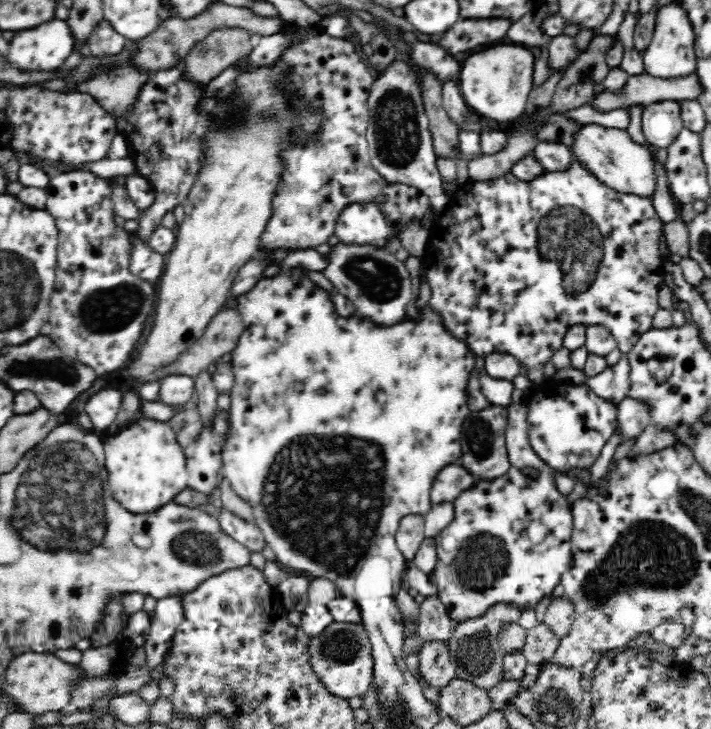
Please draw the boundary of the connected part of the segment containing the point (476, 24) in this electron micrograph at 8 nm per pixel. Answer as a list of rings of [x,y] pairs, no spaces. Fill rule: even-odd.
[[[509,18],[458,20],[440,38],[440,47],[448,54],[471,52],[479,46],[507,40],[507,32],[514,24]]]

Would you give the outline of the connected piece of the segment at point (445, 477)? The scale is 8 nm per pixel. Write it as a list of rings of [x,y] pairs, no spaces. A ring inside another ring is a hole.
[[[459,463],[446,465],[438,471],[430,488],[431,505],[438,506],[453,500],[465,490],[468,490],[476,481]]]

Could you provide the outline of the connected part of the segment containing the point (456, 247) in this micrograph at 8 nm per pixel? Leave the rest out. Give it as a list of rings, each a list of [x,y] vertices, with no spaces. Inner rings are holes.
[[[574,161],[572,164],[572,168],[570,170],[566,170],[566,172],[546,172],[542,174],[540,177],[536,177],[531,181],[521,181],[516,178],[513,173],[506,173],[505,176],[496,177],[495,179],[484,180],[484,182],[472,182],[470,186],[466,184],[466,192],[457,191],[450,198],[450,204],[446,204],[448,207],[448,216],[440,216],[436,221],[436,224],[432,226],[432,231],[430,232],[430,237],[427,240],[429,248],[427,250],[427,254],[424,255],[421,259],[426,264],[426,283],[430,287],[430,291],[432,291],[430,301],[428,302],[429,307],[434,311],[436,315],[440,315],[441,326],[444,326],[444,330],[448,331],[448,334],[456,337],[458,340],[464,341],[470,351],[473,354],[485,356],[491,355],[492,353],[506,353],[512,356],[515,356],[522,367],[527,370],[527,378],[534,384],[537,388],[546,383],[544,379],[544,375],[541,373],[544,368],[544,364],[548,364],[548,360],[552,358],[556,351],[559,351],[560,348],[563,347],[563,338],[564,335],[570,330],[571,327],[575,325],[585,325],[588,327],[589,325],[604,325],[609,328],[609,331],[614,335],[614,338],[617,342],[617,348],[622,352],[623,355],[627,355],[630,352],[631,348],[640,340],[641,336],[648,332],[648,330],[652,329],[652,321],[656,312],[661,309],[658,303],[658,292],[660,292],[660,284],[663,282],[663,266],[664,266],[664,256],[660,253],[659,249],[659,239],[663,232],[663,222],[660,220],[660,217],[656,214],[656,210],[652,205],[652,197],[650,196],[641,196],[640,198],[637,195],[627,195],[624,196],[623,193],[618,192],[616,189],[606,187],[598,179],[592,178],[589,176],[587,172],[584,171],[584,168],[581,168],[581,164],[578,164]],[[556,266],[560,266],[560,270],[562,270],[562,278],[564,280],[556,280]]]

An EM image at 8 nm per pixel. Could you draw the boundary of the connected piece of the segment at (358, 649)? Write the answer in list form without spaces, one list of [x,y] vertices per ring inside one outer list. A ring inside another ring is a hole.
[[[332,622],[323,628],[318,636],[310,636],[306,645],[309,656],[308,666],[312,674],[320,679],[321,686],[330,695],[346,699],[354,696],[362,697],[368,692],[370,684],[374,682],[373,671],[375,663],[372,657],[372,646],[365,626],[360,622]]]

